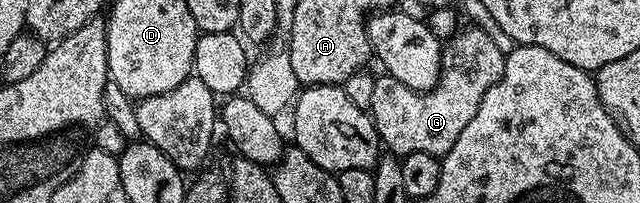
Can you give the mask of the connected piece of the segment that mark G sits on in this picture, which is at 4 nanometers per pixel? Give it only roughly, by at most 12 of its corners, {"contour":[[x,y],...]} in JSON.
{"contour":[[491,30],[443,44],[440,80],[374,81],[372,123],[391,154],[450,153],[502,77]]}

